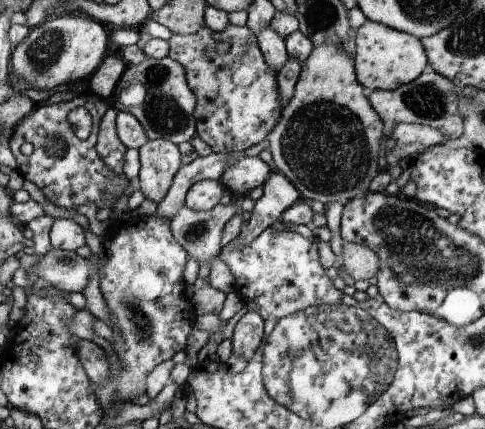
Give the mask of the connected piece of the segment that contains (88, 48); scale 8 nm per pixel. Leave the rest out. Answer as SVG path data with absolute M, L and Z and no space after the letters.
M74 11L61 13L57 17L51 15L43 24L30 28L26 39L14 48L10 62L11 71L21 80L33 85L37 91L52 91L94 74L94 70L102 64L106 56L106 48L106 30L85 13Z

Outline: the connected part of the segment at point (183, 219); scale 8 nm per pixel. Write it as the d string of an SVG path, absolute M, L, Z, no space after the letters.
M219 203L211 210L196 211L188 209L188 206L183 205L171 219L171 232L177 238L179 244L198 262L199 266L200 262L206 262L210 266L212 258L221 253L221 233L223 232L223 227L236 214L239 214L239 208L240 203L233 206L224 206L224 204Z

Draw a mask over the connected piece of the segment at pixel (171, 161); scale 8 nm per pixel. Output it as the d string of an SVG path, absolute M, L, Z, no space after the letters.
M153 139L139 149L141 170L138 180L146 199L162 201L171 189L175 176L184 165L178 145Z

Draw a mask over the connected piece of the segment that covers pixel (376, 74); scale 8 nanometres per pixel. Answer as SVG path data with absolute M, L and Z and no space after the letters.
M366 21L356 34L355 74L359 84L369 92L374 89L398 89L417 80L427 70L427 52L423 48L422 40L413 35L371 21Z

